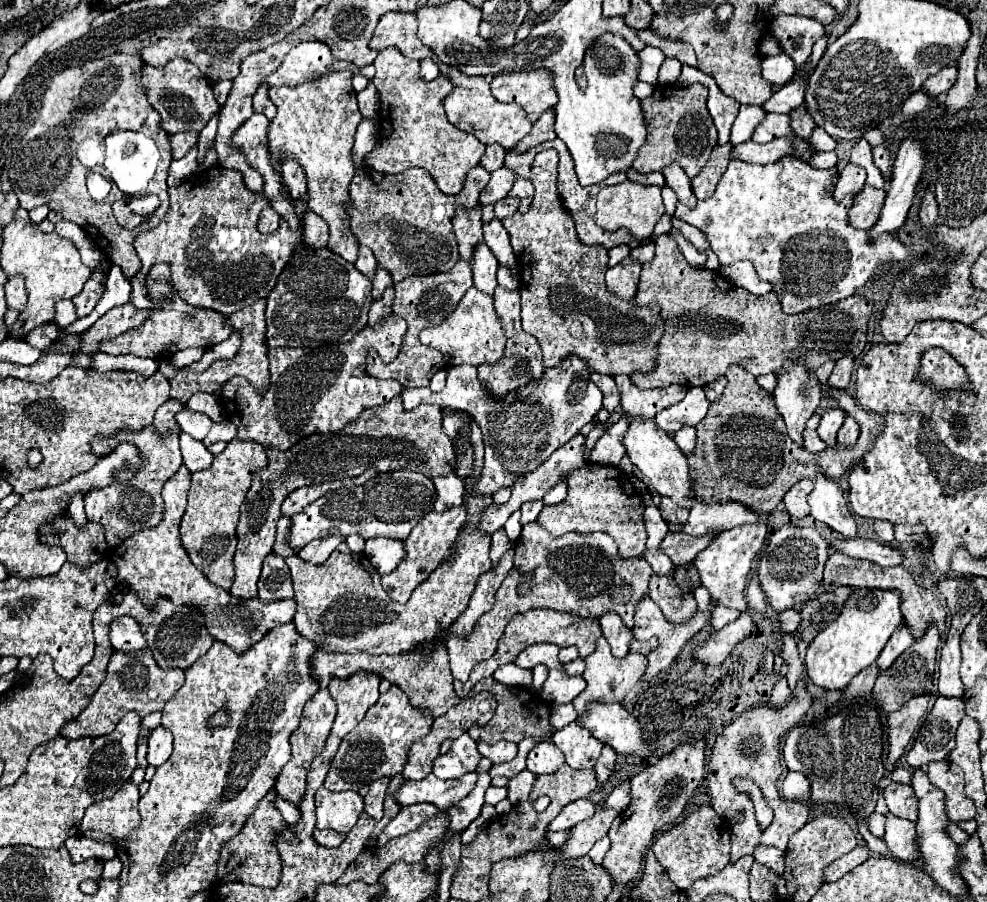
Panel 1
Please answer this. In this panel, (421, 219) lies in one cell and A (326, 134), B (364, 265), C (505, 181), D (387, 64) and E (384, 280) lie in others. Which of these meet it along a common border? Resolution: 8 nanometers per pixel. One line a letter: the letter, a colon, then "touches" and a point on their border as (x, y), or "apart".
A: touches (348, 214)
B: touches (372, 251)
C: touches (483, 188)
D: touches (429, 174)
E: touches (387, 272)

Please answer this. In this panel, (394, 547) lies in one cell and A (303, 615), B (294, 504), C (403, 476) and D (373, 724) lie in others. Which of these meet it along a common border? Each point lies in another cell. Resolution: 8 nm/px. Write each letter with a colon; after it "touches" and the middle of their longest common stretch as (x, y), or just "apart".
A: touches (371, 564)
B: apart
C: touches (386, 537)
D: apart

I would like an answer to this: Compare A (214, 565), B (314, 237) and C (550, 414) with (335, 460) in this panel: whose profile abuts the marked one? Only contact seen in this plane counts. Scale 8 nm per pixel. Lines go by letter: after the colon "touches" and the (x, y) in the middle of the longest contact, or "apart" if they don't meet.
A: touches (239, 516)
B: apart
C: touches (419, 405)

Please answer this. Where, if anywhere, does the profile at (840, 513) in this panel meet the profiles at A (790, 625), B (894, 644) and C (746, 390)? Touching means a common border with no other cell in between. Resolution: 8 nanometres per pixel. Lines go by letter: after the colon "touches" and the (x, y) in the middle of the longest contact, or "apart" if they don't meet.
A: apart
B: apart
C: touches (827, 476)

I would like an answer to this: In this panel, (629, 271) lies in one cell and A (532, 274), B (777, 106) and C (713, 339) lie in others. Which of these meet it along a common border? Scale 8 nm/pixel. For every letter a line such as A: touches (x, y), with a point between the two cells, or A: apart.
A: touches (612, 292)
B: apart
C: touches (638, 281)

